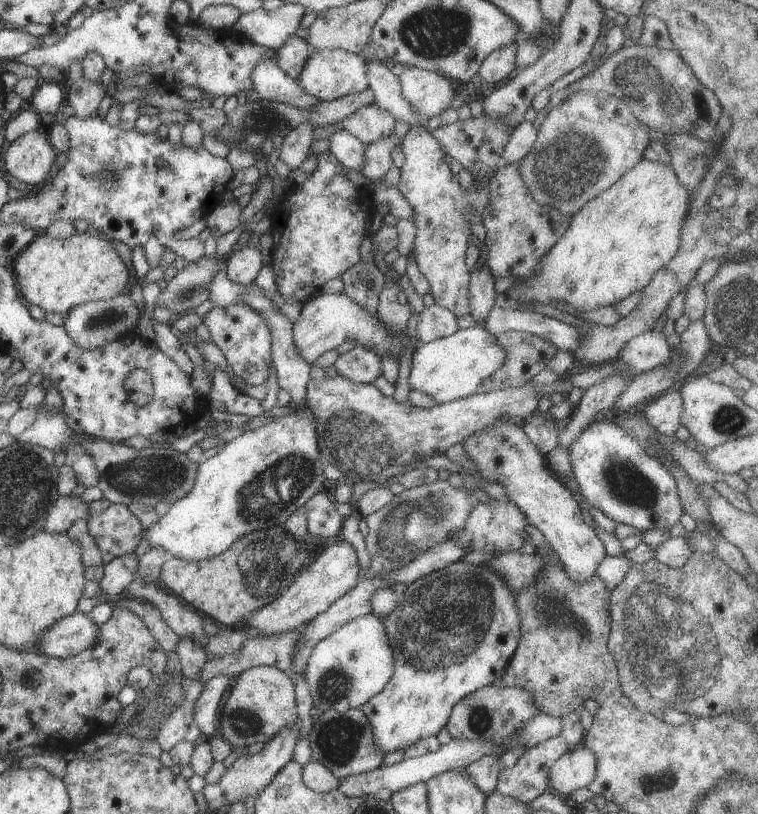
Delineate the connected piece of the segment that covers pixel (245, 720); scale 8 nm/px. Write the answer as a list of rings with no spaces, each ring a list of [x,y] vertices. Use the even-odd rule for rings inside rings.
[[[273,666],[250,667],[239,673],[236,684],[220,714],[219,723],[223,738],[240,751],[241,748],[256,742],[265,743],[284,727],[298,722],[296,713],[298,702],[296,702],[294,687],[291,674]]]

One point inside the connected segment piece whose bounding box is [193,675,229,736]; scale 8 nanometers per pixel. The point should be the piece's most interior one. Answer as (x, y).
(206, 708)

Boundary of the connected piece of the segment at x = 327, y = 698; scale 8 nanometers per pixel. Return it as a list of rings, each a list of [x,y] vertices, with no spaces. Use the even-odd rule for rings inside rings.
[[[368,613],[349,620],[336,632],[318,642],[309,656],[304,676],[314,706],[324,712],[334,709],[336,712],[341,713],[348,709],[361,707],[368,702],[368,699],[372,699],[375,694],[378,694],[392,676],[394,667],[394,651],[389,645],[384,620],[374,613]]]

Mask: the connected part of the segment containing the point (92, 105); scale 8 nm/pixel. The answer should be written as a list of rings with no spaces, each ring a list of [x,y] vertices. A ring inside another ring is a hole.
[[[84,75],[74,82],[68,82],[68,105],[76,110],[76,117],[85,119],[94,116],[102,98],[106,96],[104,85],[100,81],[88,80]]]

